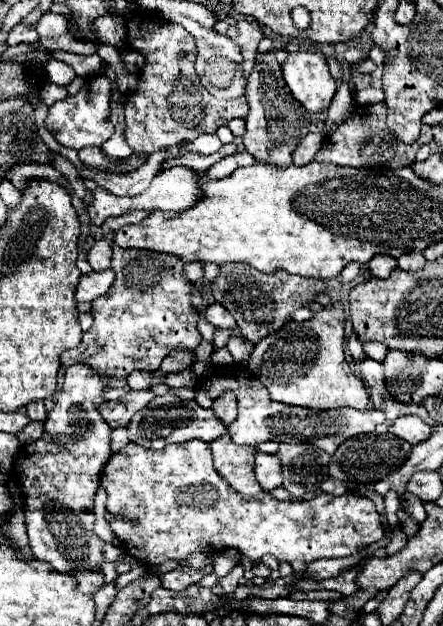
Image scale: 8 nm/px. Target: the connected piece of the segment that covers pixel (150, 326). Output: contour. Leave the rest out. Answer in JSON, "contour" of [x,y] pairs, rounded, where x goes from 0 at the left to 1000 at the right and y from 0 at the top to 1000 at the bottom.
{"contour":[[[262,390],[253,393],[253,399],[253,431],[262,435],[262,447],[230,476],[217,476],[208,482],[212,521],[190,530],[176,556],[135,565],[135,581],[144,588],[163,581],[199,581],[212,597],[289,604],[289,597],[302,591],[357,591],[361,578],[388,559],[438,559],[456,546],[456,537],[442,527],[442,514],[456,505],[456,473],[442,457],[415,444],[415,419],[402,419],[402,412],[393,409],[348,406],[334,399],[275,399]]]}

